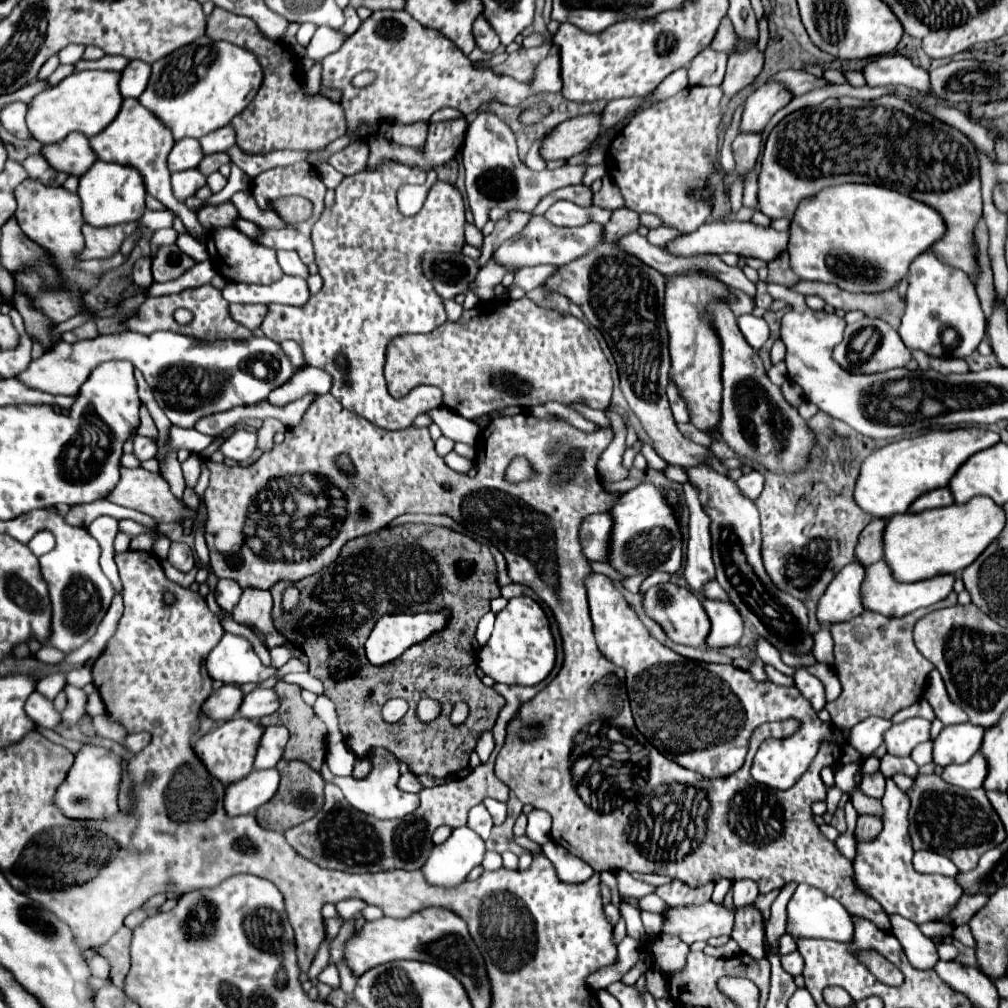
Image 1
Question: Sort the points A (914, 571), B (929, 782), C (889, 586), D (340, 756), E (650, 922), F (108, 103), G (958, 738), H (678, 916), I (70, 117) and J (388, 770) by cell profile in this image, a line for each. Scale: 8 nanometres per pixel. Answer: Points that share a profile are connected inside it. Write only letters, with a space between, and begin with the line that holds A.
A
B
C
D
E
F I
G
H
J

